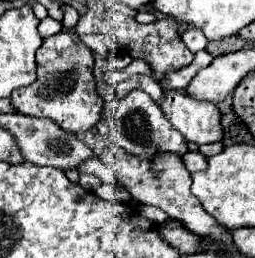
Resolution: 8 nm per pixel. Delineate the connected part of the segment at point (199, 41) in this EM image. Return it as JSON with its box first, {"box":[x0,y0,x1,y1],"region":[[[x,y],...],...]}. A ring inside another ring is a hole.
{"box":[182,28,206,54],"region":[[[188,28],[184,34],[182,34],[182,40],[184,40],[184,44],[196,54],[196,52],[200,52],[200,50],[204,50],[204,46],[206,46],[206,36],[204,36],[204,32],[200,32],[200,28]]]}

